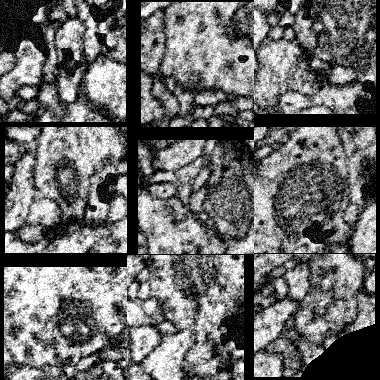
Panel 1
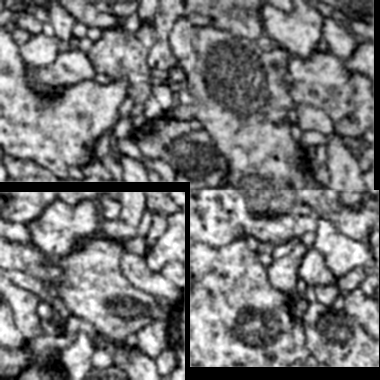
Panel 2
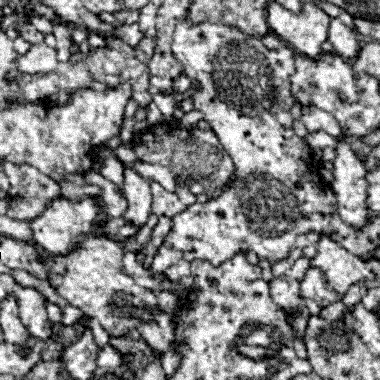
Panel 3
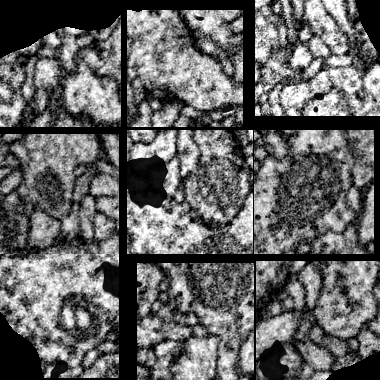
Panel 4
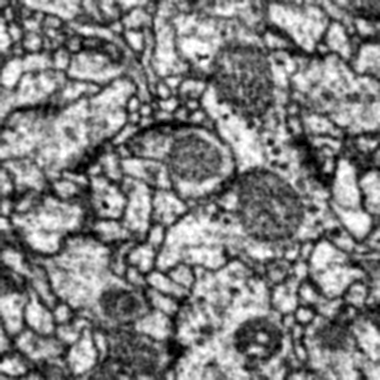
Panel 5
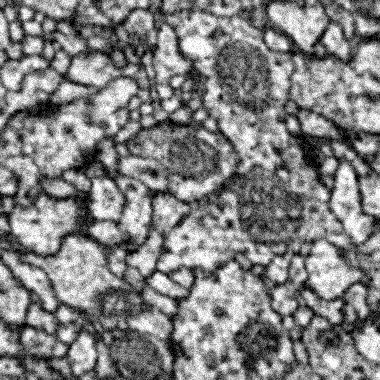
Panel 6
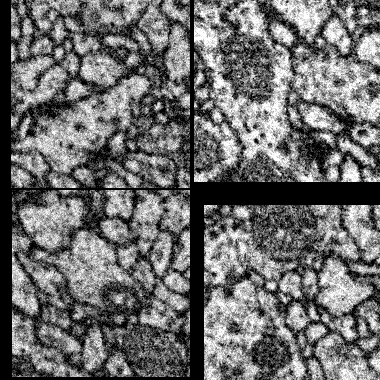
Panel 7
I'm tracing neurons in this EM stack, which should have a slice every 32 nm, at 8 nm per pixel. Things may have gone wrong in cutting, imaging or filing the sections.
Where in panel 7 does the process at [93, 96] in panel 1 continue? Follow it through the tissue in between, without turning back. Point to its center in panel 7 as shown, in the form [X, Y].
[51, 219]

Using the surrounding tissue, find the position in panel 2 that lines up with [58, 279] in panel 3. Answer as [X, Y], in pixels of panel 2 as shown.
[52, 281]

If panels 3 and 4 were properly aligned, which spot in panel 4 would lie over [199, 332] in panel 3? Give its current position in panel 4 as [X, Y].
[60, 260]

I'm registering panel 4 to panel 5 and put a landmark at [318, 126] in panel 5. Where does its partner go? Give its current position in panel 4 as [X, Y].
[307, 282]

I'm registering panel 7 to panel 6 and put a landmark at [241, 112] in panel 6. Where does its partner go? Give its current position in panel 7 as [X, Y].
[244, 103]

